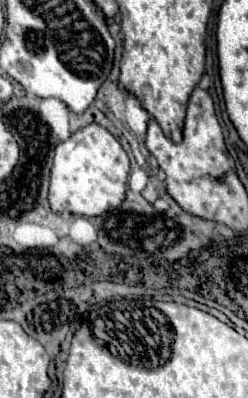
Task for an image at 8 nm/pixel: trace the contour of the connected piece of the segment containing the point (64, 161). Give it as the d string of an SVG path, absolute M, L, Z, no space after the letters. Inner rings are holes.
M92 123L56 147L48 195L50 209L54 213L68 211L84 217L104 215L106 211L122 205L128 171L130 161L118 139L104 127Z

